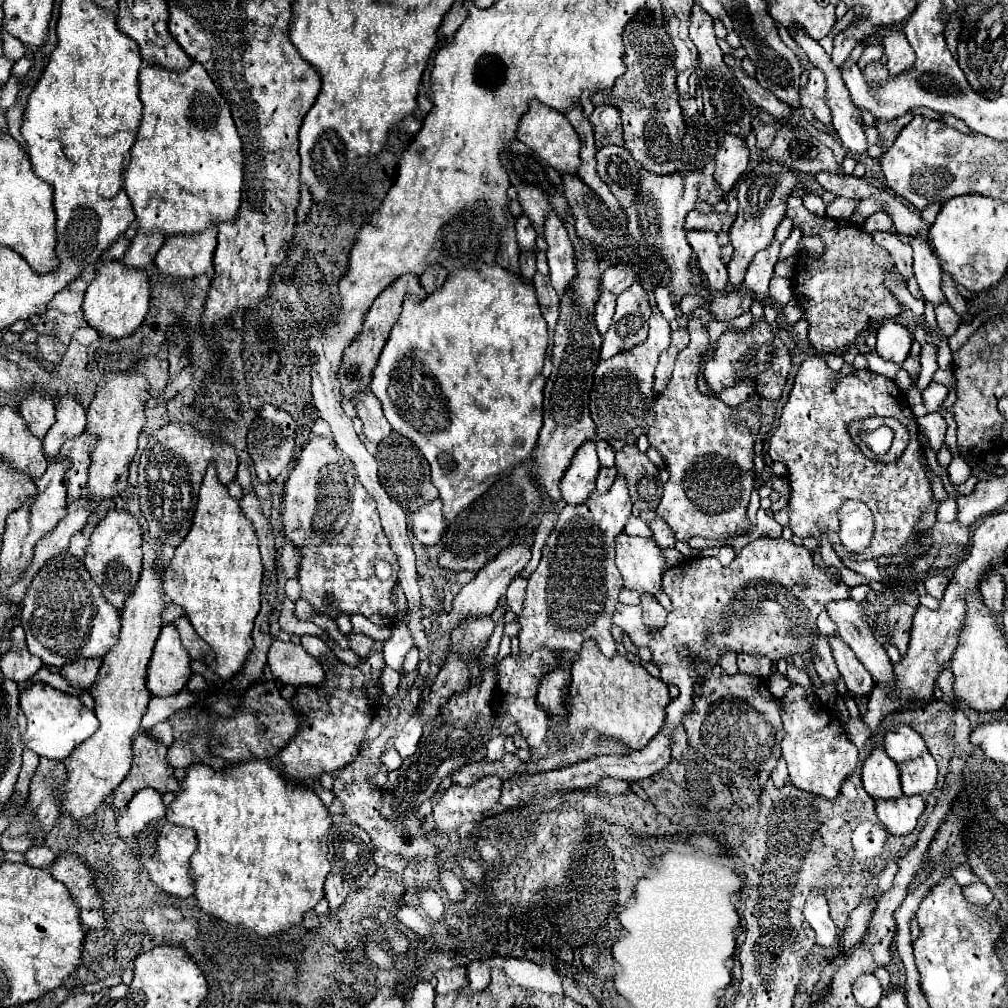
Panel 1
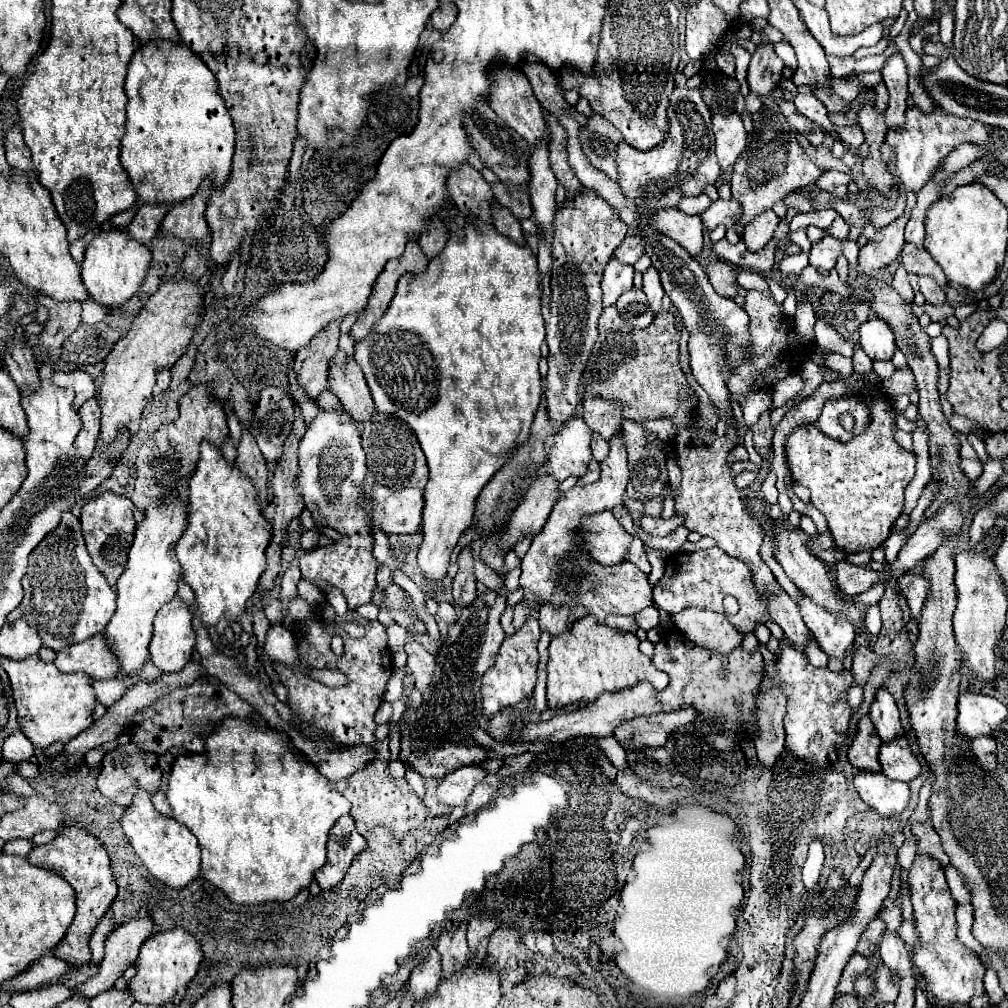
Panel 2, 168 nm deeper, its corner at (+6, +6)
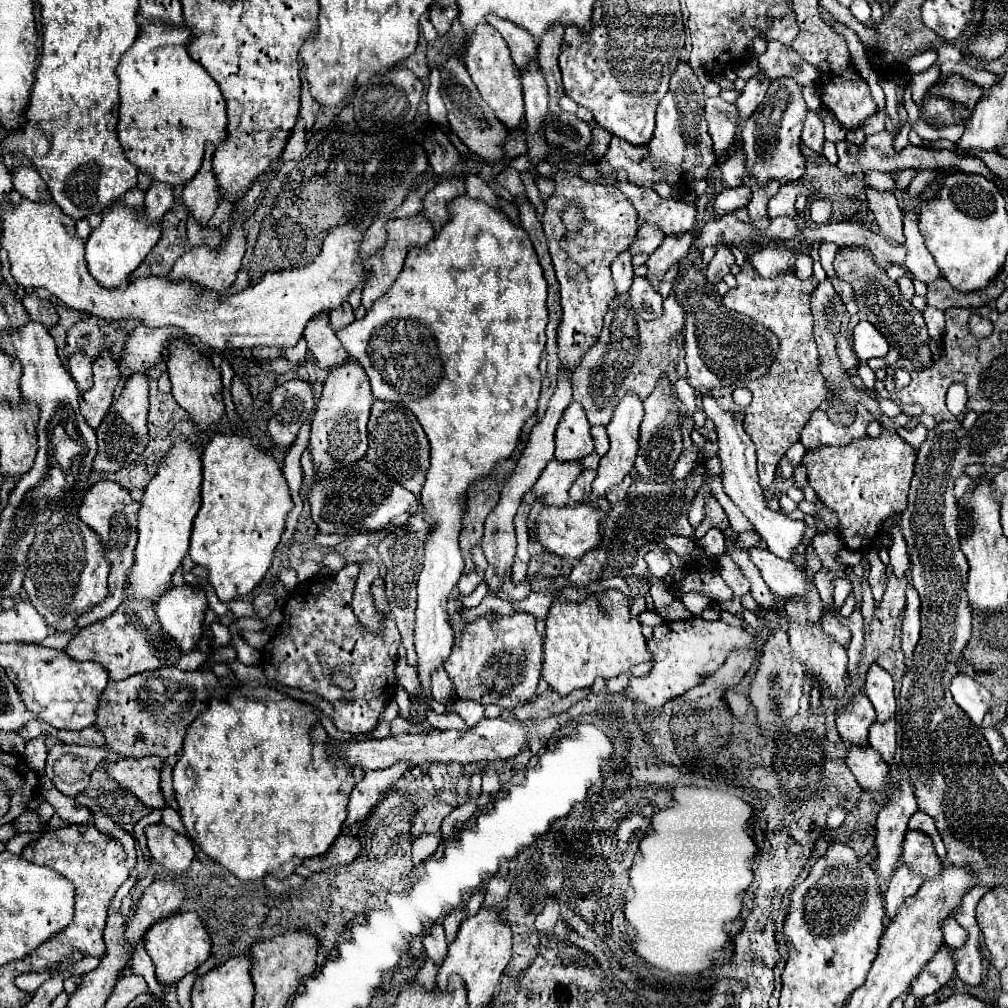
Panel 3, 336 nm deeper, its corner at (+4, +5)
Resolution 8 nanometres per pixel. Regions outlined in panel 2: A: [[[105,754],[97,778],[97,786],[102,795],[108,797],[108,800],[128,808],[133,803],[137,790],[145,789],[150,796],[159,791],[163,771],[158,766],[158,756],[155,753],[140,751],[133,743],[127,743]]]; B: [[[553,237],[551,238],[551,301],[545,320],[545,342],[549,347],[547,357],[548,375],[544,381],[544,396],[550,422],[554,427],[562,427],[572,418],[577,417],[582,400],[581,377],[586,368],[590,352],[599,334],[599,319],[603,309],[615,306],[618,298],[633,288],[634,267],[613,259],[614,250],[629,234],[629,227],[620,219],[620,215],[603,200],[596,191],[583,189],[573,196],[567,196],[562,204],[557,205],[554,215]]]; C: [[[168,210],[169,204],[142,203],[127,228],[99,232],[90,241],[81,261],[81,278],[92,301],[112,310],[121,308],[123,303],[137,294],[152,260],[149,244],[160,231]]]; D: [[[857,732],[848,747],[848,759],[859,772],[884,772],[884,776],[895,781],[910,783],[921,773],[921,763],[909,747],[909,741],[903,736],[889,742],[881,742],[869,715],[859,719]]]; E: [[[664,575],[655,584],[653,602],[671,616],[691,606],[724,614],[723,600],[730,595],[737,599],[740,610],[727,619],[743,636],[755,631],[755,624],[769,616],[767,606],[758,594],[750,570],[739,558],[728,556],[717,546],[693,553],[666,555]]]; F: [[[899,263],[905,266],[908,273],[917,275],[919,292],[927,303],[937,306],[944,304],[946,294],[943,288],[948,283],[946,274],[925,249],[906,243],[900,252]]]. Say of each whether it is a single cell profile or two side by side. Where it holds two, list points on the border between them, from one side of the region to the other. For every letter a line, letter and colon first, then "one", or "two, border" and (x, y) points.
A: one
B: two, border (612, 259), (603, 267), (600, 281), (601, 301), (604, 308)
C: two, border (127, 228), (127, 232), (132, 237), (148, 246)
D: two, border (881, 742), (877, 756), (882, 771)
E: one
F: two, border (917, 275), (922, 273), (929, 274), (943, 287)

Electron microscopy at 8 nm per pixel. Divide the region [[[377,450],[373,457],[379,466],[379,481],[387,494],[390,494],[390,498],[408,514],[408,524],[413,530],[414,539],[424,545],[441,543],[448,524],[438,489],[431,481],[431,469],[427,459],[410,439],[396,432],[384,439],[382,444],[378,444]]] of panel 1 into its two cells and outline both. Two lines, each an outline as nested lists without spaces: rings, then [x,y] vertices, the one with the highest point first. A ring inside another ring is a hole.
[[[393,432],[388,439],[377,446],[378,452],[373,456],[378,463],[379,481],[408,515],[418,511],[426,503],[439,498],[438,489],[431,481],[431,469],[418,447],[401,433]]]
[[[436,498],[419,507],[418,511],[408,515],[408,524],[415,540],[431,546],[441,543],[448,526],[442,501]]]

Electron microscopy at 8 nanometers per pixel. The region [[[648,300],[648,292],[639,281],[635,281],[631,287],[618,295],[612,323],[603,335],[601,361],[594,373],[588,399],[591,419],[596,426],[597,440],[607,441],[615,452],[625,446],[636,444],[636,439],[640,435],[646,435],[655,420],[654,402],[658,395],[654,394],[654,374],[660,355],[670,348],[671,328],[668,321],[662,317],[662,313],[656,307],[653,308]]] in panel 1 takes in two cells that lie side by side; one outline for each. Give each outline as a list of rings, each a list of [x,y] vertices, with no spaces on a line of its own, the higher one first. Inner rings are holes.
[[[639,281],[618,295],[612,323],[603,335],[600,360],[610,359],[644,342],[653,311],[648,300],[648,292]]]
[[[653,308],[648,335],[643,343],[633,349],[601,360],[594,373],[589,397],[589,411],[596,426],[597,440],[607,441],[615,452],[636,444],[640,435],[646,435],[655,420],[654,394],[655,369],[660,355],[670,348],[671,328],[662,313]]]

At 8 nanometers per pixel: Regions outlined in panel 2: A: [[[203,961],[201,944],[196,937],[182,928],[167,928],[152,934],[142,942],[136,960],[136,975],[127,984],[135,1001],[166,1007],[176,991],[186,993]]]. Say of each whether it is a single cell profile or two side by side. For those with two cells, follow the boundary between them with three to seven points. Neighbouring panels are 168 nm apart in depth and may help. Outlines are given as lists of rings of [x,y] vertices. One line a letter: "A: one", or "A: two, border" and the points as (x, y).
A: one

